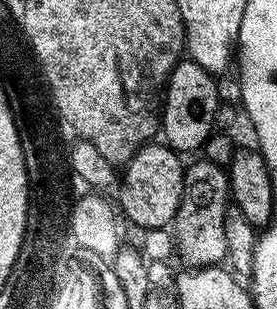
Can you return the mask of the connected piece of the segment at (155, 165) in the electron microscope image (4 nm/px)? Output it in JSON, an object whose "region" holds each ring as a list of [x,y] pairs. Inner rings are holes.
{"region":[[[150,135],[137,141],[129,153],[118,164],[120,171],[115,175],[115,191],[112,204],[120,218],[143,231],[164,230],[177,200],[181,197],[187,179],[187,167],[183,165],[178,148],[159,135]]]}

